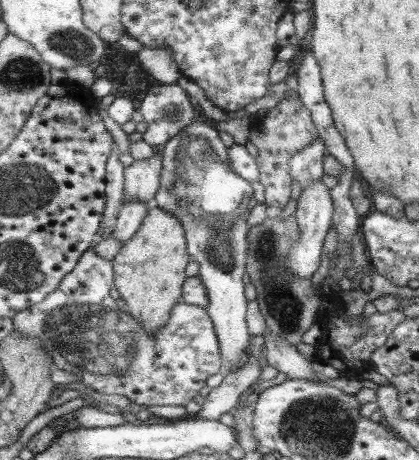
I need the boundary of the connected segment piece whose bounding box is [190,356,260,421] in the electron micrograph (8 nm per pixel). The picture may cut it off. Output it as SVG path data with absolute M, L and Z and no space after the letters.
M251 356L249 362L224 374L220 385L210 388L199 411L190 417L217 421L221 414L233 410L243 391L259 380L259 373L259 362Z

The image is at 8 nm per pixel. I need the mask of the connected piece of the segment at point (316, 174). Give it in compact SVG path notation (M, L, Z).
M317 137L309 146L292 156L288 164L289 175L299 183L302 190L323 176L322 164L325 152L323 141Z

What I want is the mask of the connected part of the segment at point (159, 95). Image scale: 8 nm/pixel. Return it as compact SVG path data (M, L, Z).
M175 83L151 87L143 96L138 111L147 124L141 138L156 149L200 114L194 101Z

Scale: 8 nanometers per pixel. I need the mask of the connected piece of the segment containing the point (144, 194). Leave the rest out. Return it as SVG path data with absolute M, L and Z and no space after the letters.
M158 150L145 160L133 161L126 170L124 203L137 200L152 204L159 188L161 156Z

